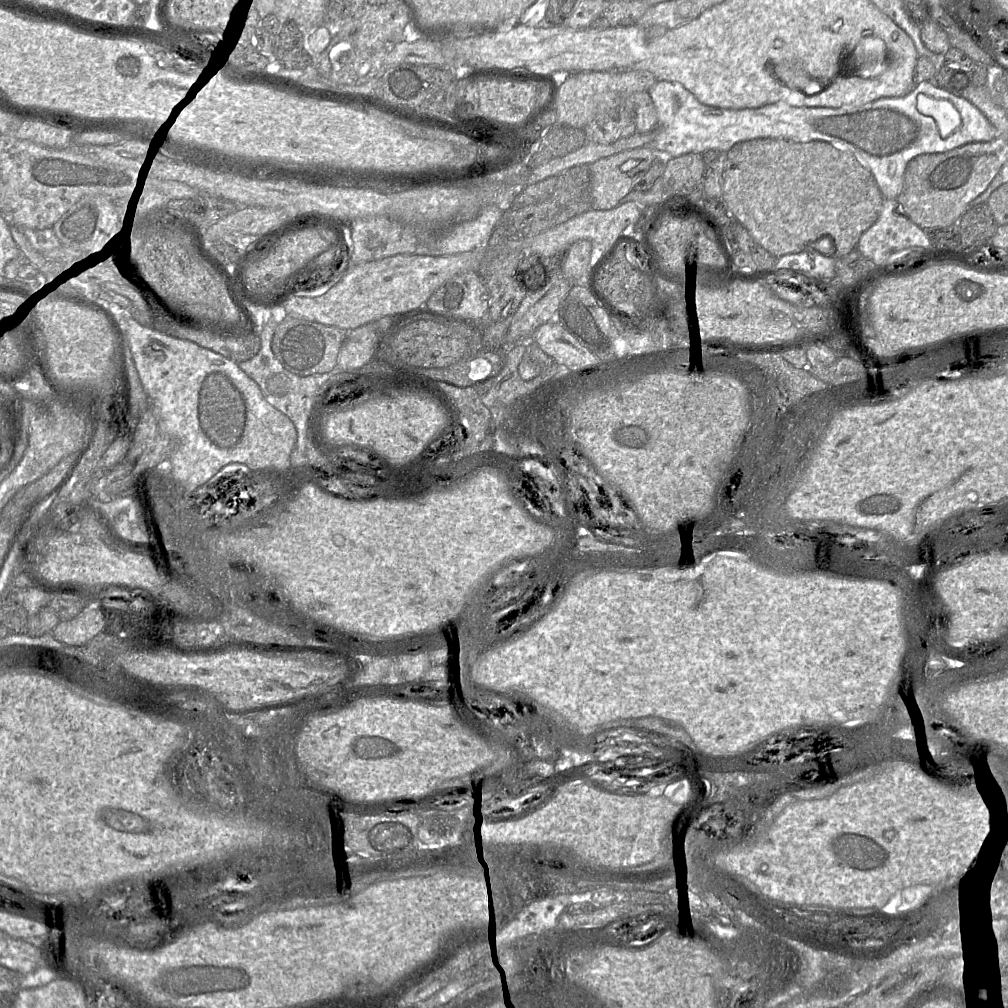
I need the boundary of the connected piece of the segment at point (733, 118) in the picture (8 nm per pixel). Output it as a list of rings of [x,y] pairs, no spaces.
[[[657,80],[648,93],[658,116],[655,138],[648,146],[652,146],[665,157],[687,153],[703,154],[708,150],[726,153],[739,142],[757,138],[780,138],[803,143],[826,141],[855,155],[871,172],[883,198],[887,200],[897,200],[902,191],[906,167],[914,157],[947,152],[972,142],[988,142],[998,135],[994,126],[975,105],[961,96],[941,89],[930,80],[915,85],[908,94],[901,97],[883,97],[864,105],[843,105],[839,108],[796,107],[785,101],[759,108],[718,108],[701,103],[680,83],[665,80]]]

